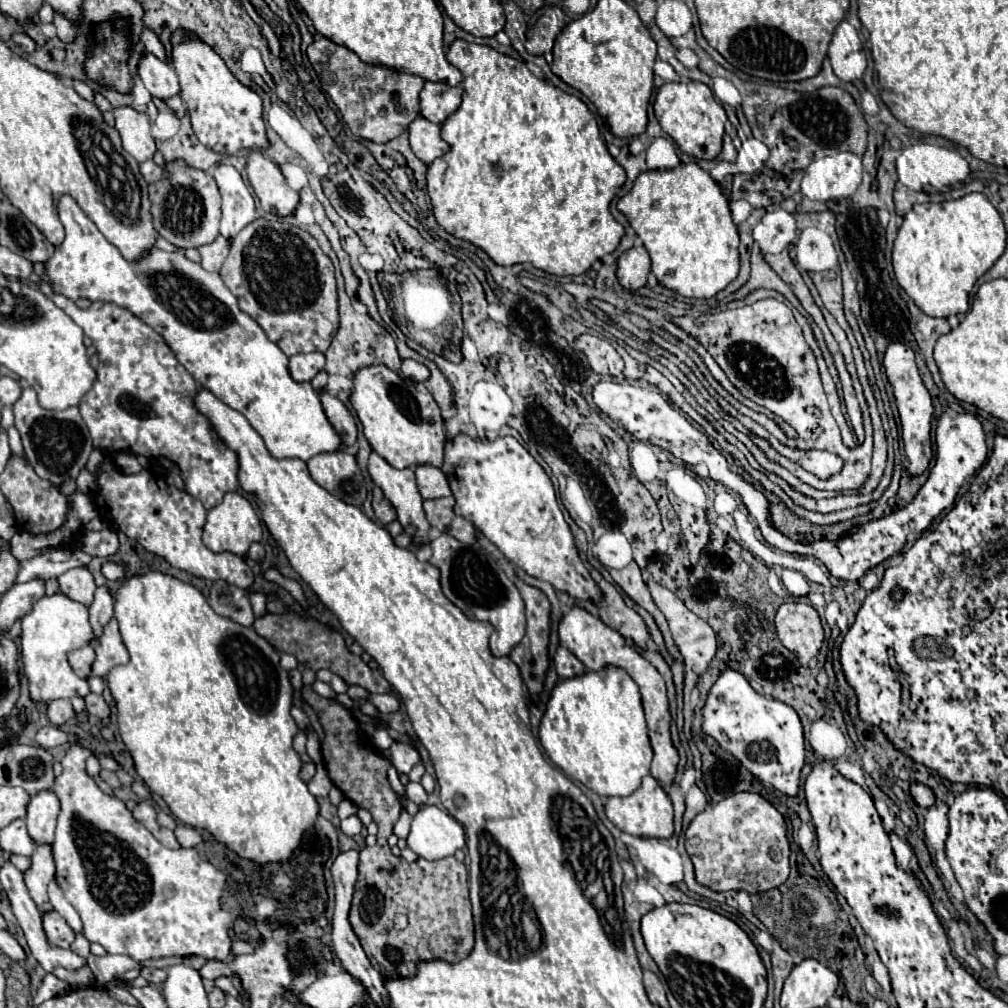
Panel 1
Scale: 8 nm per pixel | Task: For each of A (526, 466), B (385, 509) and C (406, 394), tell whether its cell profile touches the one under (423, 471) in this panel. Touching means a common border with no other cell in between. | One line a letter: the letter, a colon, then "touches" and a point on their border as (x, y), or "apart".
A: touches (447, 480)
B: apart
C: touches (428, 464)

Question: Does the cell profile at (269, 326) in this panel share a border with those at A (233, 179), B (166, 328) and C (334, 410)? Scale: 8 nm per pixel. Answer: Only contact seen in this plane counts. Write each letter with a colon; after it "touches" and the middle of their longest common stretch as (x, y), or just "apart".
A: touches (241, 229)
B: touches (251, 316)
C: apart

